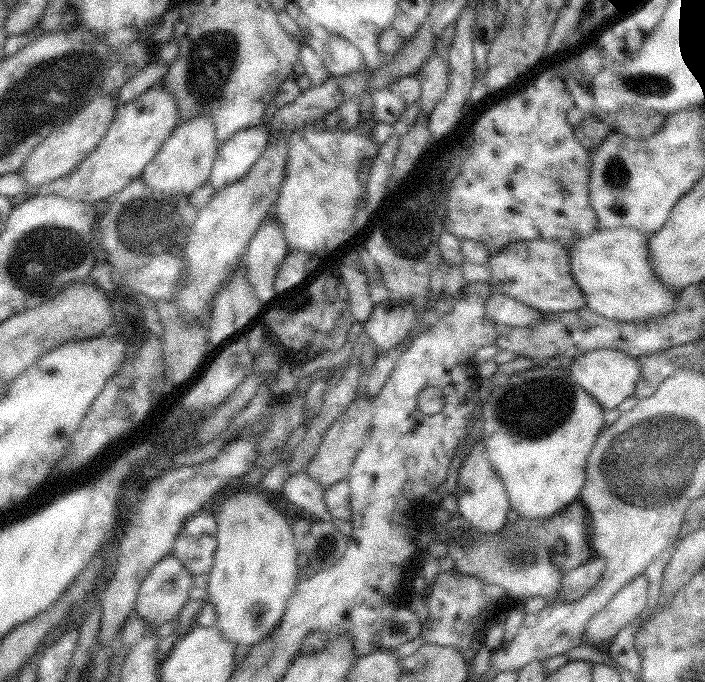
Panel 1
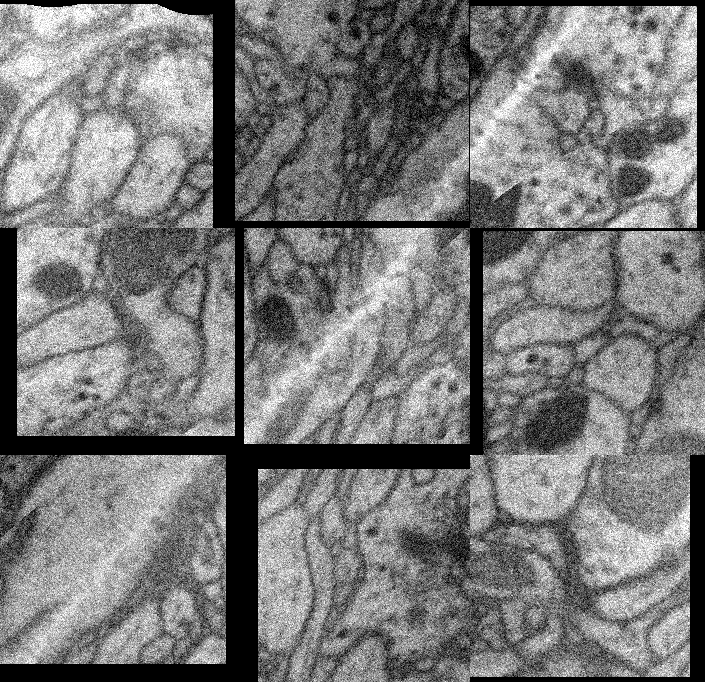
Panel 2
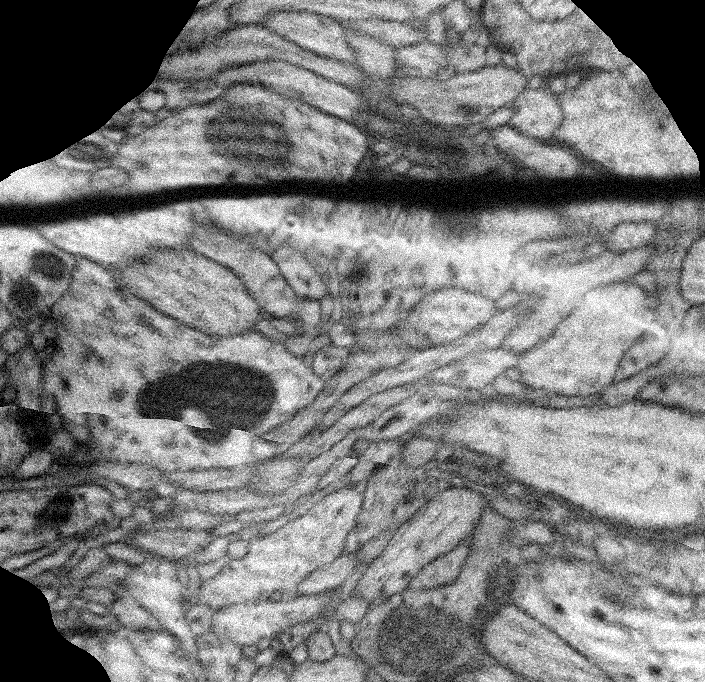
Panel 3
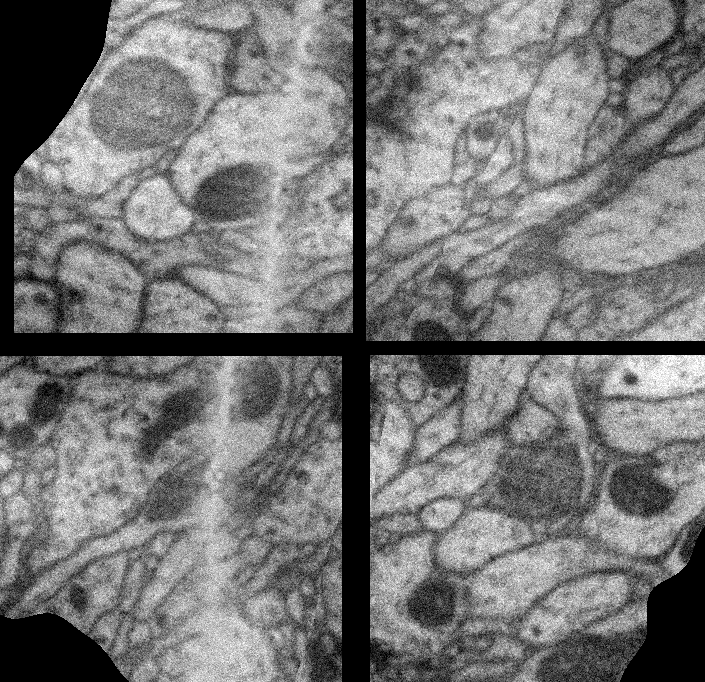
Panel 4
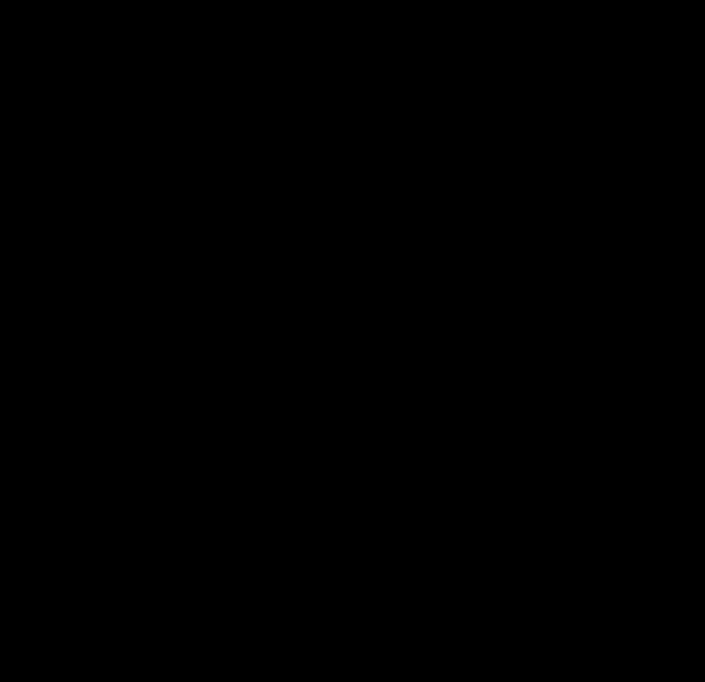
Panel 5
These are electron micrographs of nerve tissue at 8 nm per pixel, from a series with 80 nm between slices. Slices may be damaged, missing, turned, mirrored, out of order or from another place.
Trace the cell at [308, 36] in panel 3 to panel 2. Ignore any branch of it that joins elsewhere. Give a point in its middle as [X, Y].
[672, 630]

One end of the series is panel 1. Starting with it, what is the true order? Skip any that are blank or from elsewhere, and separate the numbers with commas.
1, 4, 2, 3

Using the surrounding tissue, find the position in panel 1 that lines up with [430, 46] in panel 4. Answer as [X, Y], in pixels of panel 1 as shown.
[406, 605]

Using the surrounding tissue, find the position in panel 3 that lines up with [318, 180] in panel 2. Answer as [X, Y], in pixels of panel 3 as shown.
[281, 559]

